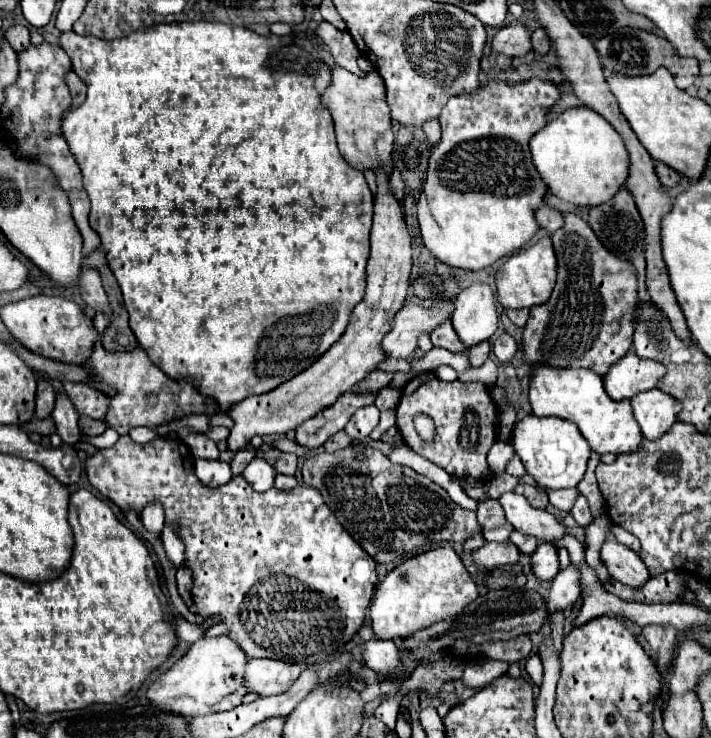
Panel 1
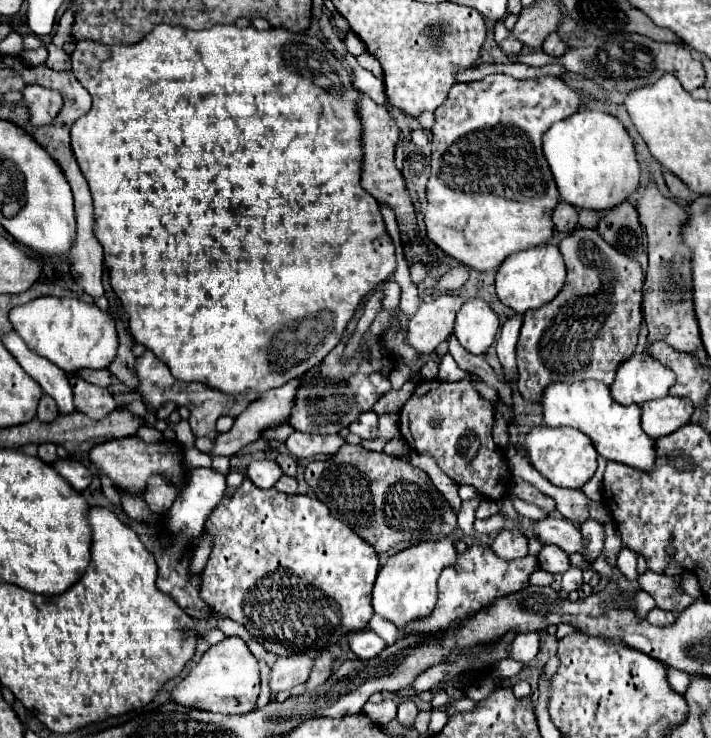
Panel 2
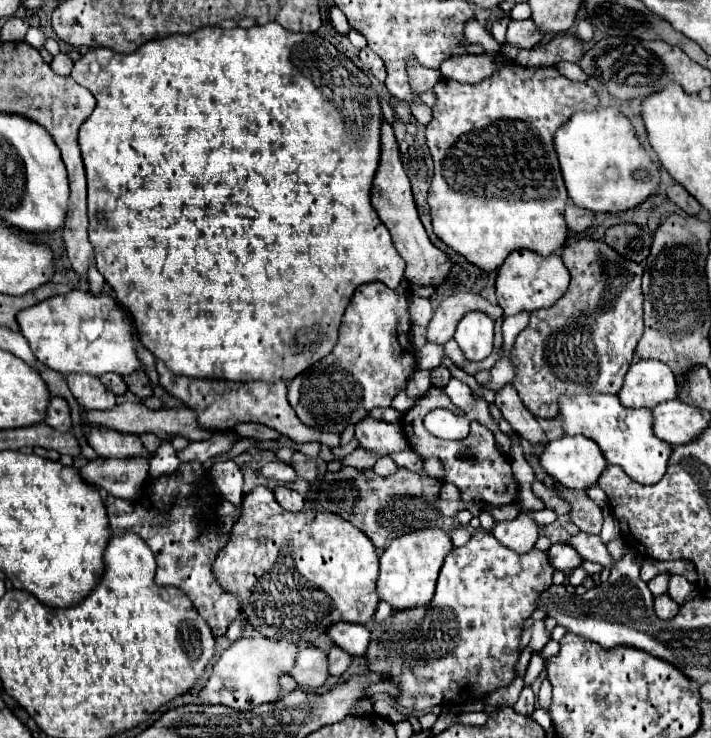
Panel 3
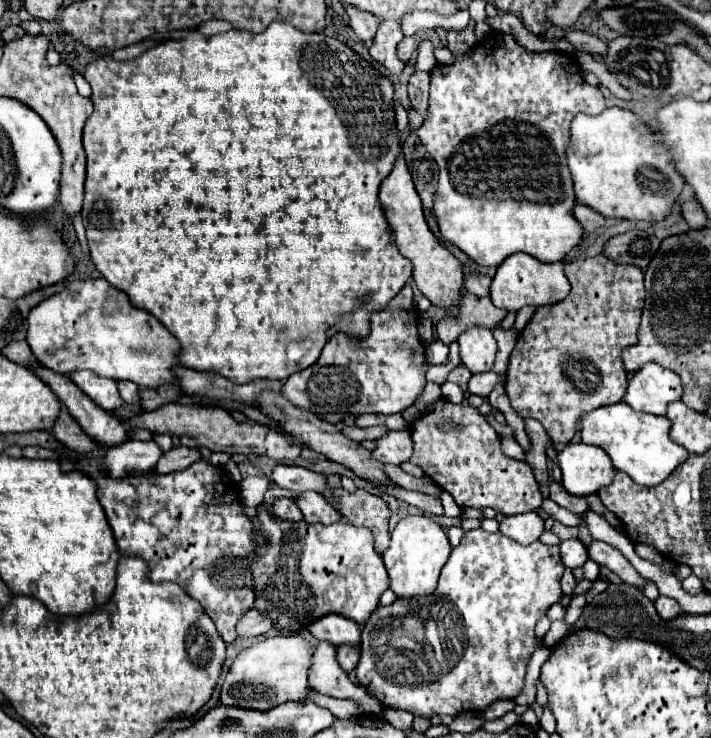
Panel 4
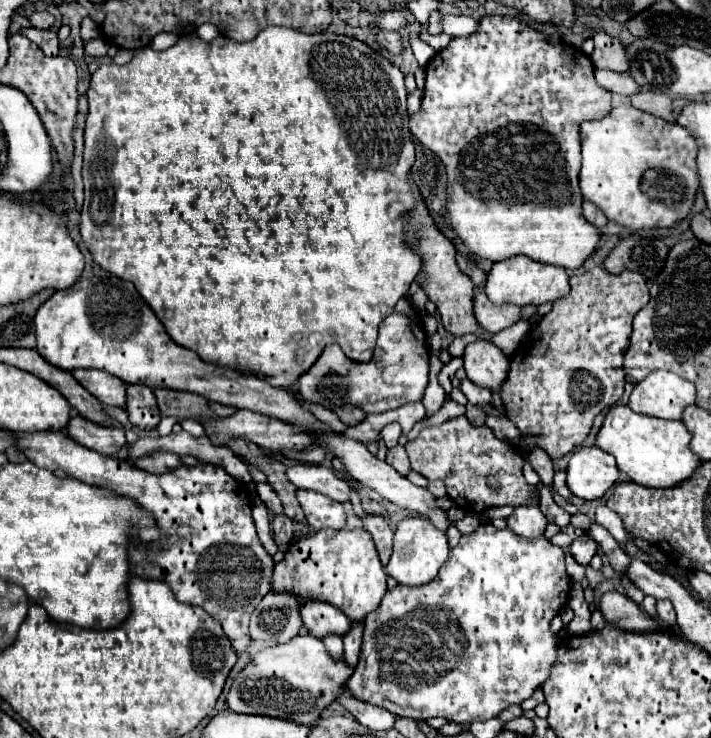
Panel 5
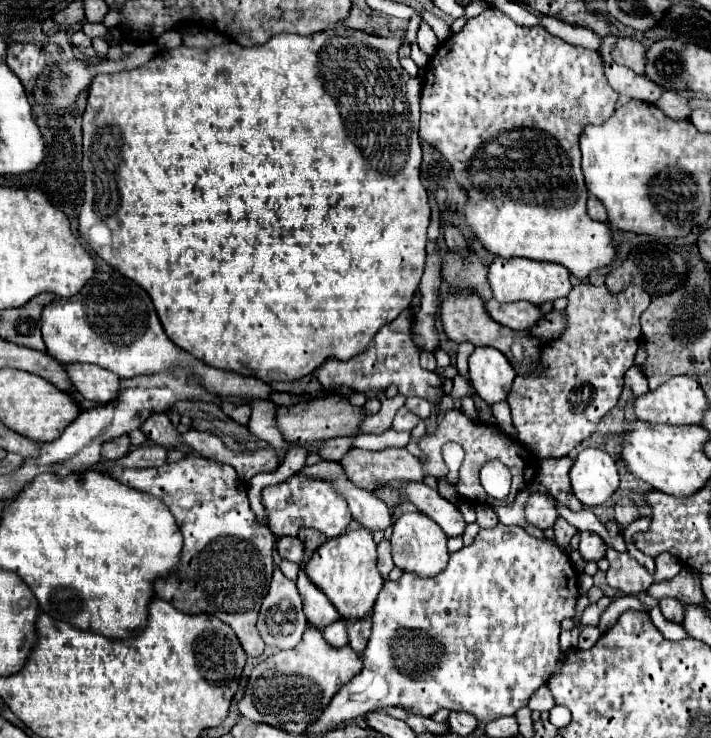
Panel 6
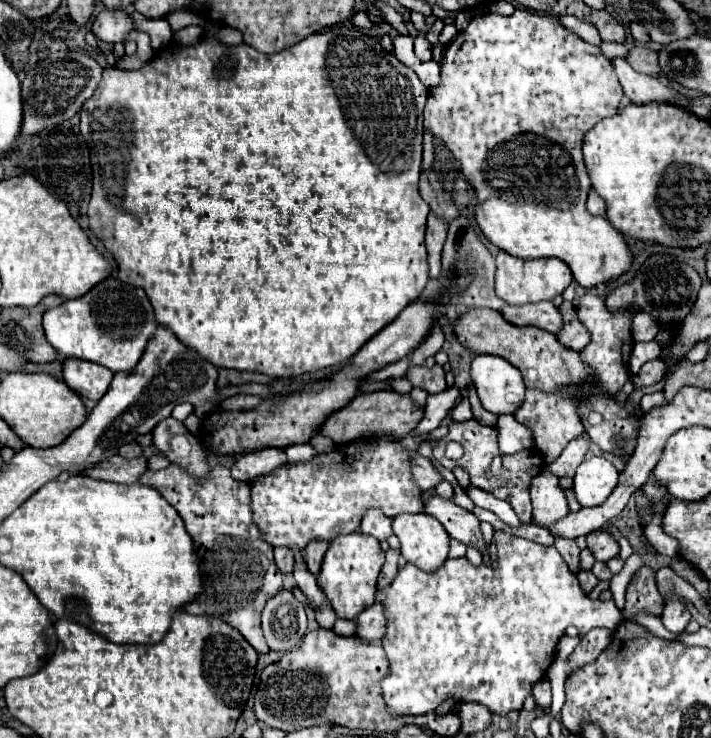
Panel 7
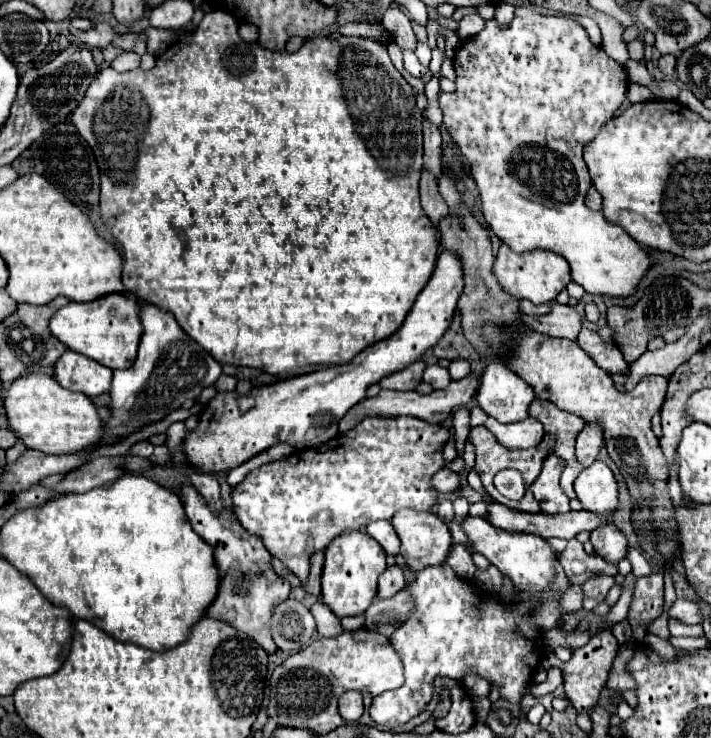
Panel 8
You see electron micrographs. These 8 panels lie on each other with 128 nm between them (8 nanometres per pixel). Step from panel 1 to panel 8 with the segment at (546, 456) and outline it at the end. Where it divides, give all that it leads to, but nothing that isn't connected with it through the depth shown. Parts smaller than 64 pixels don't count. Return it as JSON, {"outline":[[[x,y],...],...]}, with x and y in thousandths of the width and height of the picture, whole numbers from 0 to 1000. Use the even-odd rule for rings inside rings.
{"outline":[[[838,623],[816,640],[807,650],[807,664],[810,675],[819,680],[819,688],[841,696],[864,691],[869,680],[869,653],[847,623]]]}

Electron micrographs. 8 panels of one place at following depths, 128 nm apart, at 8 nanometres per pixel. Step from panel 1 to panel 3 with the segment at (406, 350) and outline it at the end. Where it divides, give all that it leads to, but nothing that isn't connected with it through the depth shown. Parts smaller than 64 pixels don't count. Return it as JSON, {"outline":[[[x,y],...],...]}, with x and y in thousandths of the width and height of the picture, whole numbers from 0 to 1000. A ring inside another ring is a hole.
{"outline":[[[641,396],[636,401],[630,401],[627,407],[622,407],[619,415],[610,420],[610,428],[605,431],[605,436],[599,442],[599,463],[627,466],[627,461],[633,461],[639,455],[641,436],[655,423],[664,423],[664,420],[678,420],[678,423],[689,425],[692,431],[706,428],[706,417],[692,415],[678,401],[664,398],[664,396]]]}

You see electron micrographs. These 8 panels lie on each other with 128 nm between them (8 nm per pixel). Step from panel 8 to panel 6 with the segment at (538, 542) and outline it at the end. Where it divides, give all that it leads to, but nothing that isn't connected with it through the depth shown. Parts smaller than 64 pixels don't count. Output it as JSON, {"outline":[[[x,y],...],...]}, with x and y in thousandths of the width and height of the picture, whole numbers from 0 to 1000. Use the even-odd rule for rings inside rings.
{"outline":[[[560,653],[557,664],[563,664],[563,669],[594,696],[608,702],[627,726],[647,726],[653,721],[655,707],[650,705],[650,696],[636,680],[622,675],[616,664],[608,664],[594,653]]]}

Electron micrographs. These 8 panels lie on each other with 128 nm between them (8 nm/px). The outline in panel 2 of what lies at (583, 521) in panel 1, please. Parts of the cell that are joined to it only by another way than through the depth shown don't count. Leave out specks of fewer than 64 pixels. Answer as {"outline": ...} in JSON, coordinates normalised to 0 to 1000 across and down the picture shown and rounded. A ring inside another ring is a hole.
{"outline":[[[827,702],[824,707],[816,710],[819,718],[819,756],[824,762],[824,767],[833,767],[833,762],[844,753],[847,748],[847,734],[850,734],[850,715],[844,707]],[[802,767],[802,772],[796,772],[790,778],[790,799],[793,802],[810,802],[810,799],[816,799],[816,794],[819,794],[819,778],[821,778],[821,770]]]}

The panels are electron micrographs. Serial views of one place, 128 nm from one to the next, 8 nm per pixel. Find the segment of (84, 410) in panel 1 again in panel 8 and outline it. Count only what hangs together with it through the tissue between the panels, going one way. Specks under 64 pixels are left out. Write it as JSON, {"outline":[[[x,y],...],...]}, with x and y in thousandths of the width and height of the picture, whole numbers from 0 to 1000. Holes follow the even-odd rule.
{"outline":[[[93,474],[76,496],[76,512],[84,523],[115,531],[124,539],[135,539],[152,531],[158,518],[158,501],[127,488],[115,480]]]}

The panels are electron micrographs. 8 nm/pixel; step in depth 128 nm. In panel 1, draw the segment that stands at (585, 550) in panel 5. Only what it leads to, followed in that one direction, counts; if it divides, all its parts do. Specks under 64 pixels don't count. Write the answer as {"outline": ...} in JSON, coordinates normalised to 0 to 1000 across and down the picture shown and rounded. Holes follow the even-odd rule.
{"outline":[[[759,734],[754,748],[745,753],[748,775],[757,786],[776,786],[785,778],[785,748],[776,737]]]}

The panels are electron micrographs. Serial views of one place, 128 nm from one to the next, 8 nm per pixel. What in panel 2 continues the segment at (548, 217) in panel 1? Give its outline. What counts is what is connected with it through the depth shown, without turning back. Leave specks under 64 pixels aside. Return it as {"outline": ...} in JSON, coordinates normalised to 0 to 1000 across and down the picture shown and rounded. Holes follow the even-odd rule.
{"outline":[[[788,274],[776,287],[776,301],[788,314],[805,314],[813,306],[813,285],[796,274]]]}

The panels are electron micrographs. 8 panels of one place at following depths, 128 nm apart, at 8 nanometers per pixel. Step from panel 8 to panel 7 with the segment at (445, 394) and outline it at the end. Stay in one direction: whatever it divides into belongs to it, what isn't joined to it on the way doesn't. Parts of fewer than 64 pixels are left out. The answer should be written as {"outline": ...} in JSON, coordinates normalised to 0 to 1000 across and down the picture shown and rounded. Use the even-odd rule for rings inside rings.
{"outline":[[[537,528],[523,534],[504,534],[484,553],[464,561],[447,585],[467,593],[473,602],[489,602],[512,591],[540,591],[540,593],[563,596],[571,588],[577,588],[577,583],[594,569],[594,564],[596,564],[596,556],[582,550],[577,537],[557,534],[554,528]]]}

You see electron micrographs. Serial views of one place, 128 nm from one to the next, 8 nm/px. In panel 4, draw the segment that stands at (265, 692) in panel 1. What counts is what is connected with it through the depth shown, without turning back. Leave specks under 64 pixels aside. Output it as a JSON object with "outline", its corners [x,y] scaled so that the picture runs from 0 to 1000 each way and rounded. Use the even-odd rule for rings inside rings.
{"outline":[[[447,870],[447,875],[442,878],[439,900],[433,908],[433,924],[436,932],[442,932],[444,938],[461,940],[467,946],[501,949],[512,967],[534,970],[537,965],[537,954],[532,949],[523,949],[512,930],[495,927],[489,913],[478,908],[473,897],[473,878],[461,870]]]}

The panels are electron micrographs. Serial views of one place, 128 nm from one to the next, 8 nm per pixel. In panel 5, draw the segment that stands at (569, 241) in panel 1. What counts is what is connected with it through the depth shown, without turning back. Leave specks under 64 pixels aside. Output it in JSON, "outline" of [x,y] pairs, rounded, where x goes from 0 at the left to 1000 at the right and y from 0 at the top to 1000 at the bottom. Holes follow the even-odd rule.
{"outline":[[[835,360],[821,371],[802,374],[805,393],[796,404],[776,412],[776,420],[754,436],[740,458],[731,463],[729,474],[717,485],[714,512],[706,520],[709,558],[717,572],[737,588],[751,593],[737,596],[740,610],[745,604],[759,604],[774,621],[796,618],[807,604],[821,599],[827,591],[838,561],[866,547],[878,534],[880,509],[875,501],[875,485],[886,466],[889,431],[911,409],[911,388],[903,371],[878,366],[872,371],[858,371],[847,360]]]}

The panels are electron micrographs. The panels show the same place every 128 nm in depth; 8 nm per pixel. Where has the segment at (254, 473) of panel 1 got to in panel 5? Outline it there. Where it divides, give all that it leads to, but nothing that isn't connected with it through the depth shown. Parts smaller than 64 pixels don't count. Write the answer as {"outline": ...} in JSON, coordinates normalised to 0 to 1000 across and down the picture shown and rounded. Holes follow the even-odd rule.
{"outline":[[[416,629],[408,631],[402,637],[405,650],[416,659],[416,661],[428,661],[428,664],[442,664],[450,667],[473,680],[484,680],[489,678],[489,667],[492,659],[473,648],[470,640],[461,631],[436,631],[436,629]]]}

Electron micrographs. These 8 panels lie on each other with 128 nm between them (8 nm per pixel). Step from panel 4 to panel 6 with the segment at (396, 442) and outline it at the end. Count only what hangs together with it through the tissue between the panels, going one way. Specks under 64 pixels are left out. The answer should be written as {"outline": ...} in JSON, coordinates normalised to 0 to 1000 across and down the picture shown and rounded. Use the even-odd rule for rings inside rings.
{"outline":[[[495,607],[478,623],[478,629],[495,656],[518,665],[525,665],[536,653],[594,653],[596,648],[591,623],[579,618],[571,607],[546,607],[537,612],[515,612],[506,607]]]}

